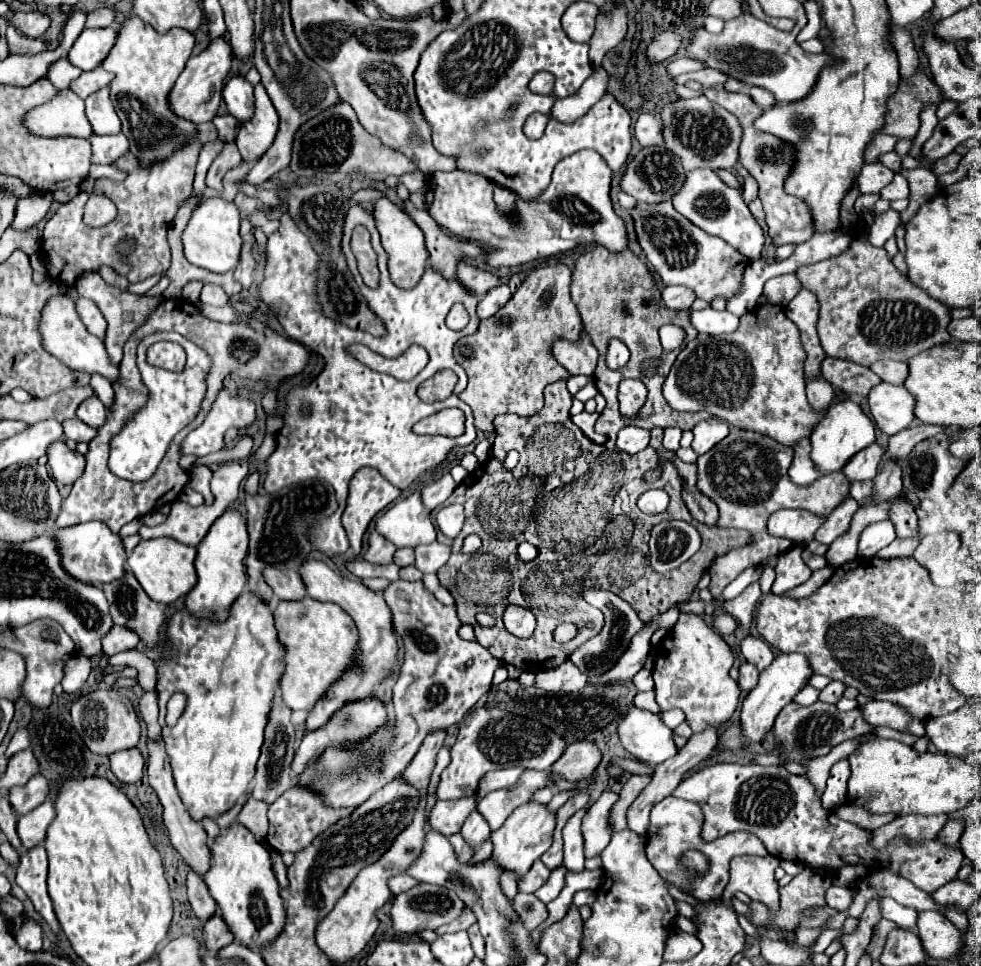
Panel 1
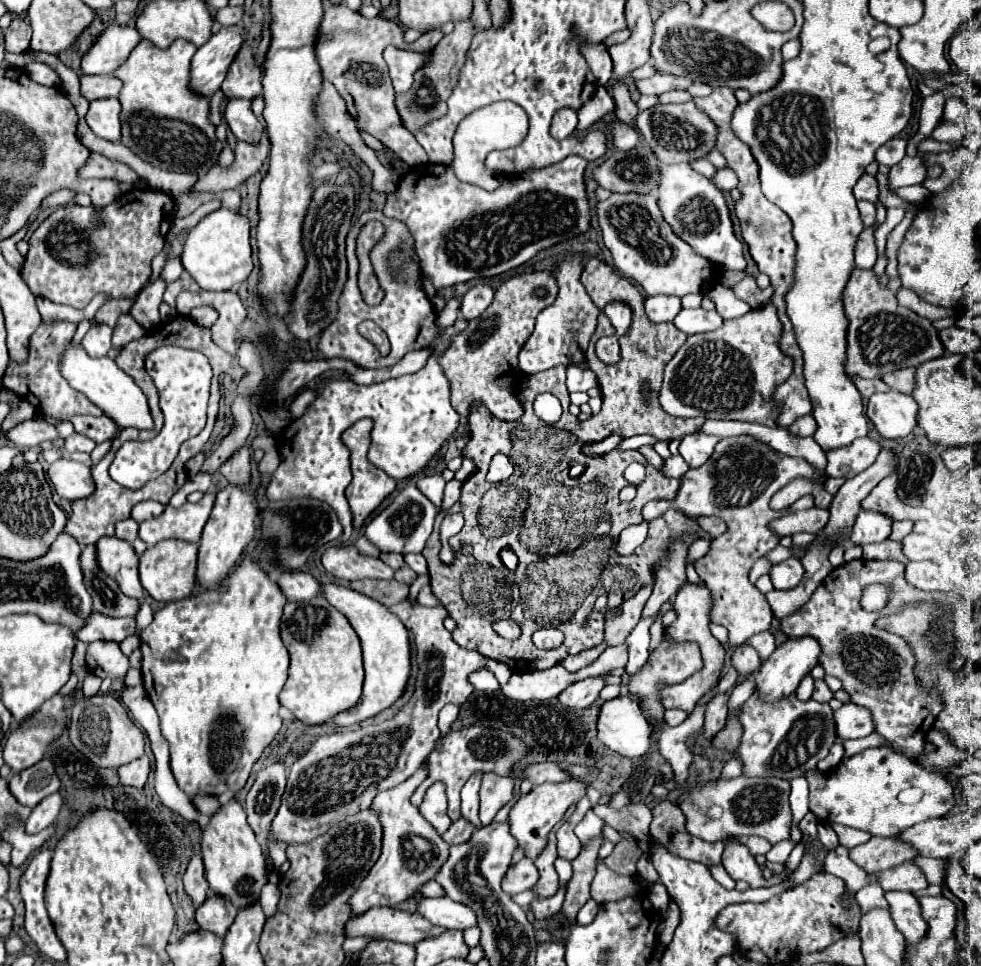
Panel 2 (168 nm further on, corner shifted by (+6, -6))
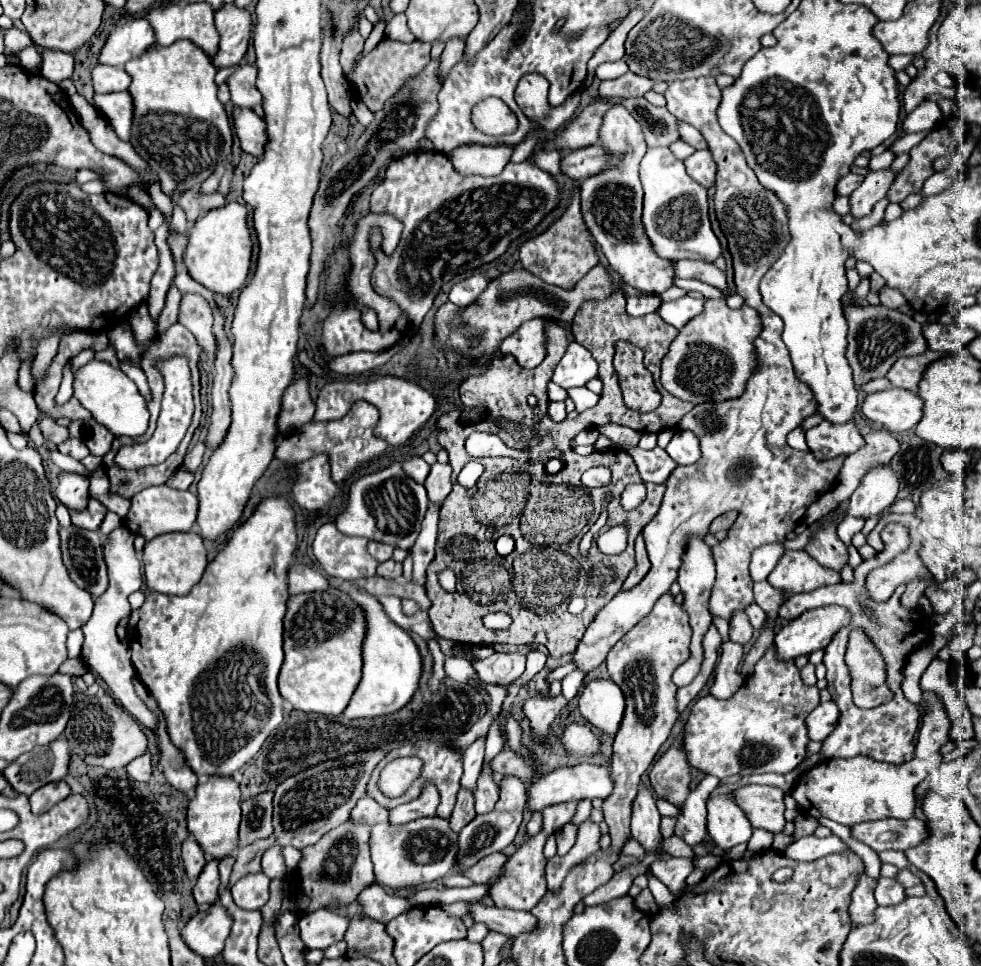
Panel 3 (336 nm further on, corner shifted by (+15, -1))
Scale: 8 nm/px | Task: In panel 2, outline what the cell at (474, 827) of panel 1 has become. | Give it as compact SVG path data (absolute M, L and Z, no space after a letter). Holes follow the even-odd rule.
M475 773L475 775L465 783L465 787L461 789L461 813L463 813L465 819L473 821L477 827L481 827L481 821L479 821L479 817L477 817L481 779L483 779L483 773Z

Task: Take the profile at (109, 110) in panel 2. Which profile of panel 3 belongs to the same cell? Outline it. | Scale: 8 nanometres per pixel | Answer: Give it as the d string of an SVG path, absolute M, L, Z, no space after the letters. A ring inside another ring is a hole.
M128 92L94 94L94 106L110 122L118 138L128 140L128 128L132 120L132 98L128 96Z

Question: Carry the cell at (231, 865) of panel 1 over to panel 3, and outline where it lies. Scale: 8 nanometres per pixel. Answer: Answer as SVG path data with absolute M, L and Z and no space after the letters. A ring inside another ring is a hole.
M210 776L208 782L196 786L196 798L188 804L188 830L204 850L208 860L222 860L234 856L238 850L240 830L240 786L232 778Z

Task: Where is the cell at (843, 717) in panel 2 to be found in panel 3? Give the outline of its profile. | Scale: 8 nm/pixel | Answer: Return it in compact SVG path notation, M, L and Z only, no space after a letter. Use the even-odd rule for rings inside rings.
M822 702L808 716L808 736L810 740L826 740L838 724L838 708L834 702Z

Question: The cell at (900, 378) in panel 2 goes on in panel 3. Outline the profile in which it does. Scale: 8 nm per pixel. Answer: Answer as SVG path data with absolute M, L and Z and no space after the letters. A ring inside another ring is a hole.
M926 350L924 354L918 356L910 356L910 358L900 358L896 360L896 364L888 370L886 378L892 382L892 386L896 388L904 388L904 390L912 390L916 392L918 382L922 378L922 372L926 368L926 364L934 362L936 358L942 358L944 352L932 352Z

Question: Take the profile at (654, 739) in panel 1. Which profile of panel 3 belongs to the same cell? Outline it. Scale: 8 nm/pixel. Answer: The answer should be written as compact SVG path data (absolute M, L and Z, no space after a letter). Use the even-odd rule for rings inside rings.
M592 680L580 692L580 714L608 736L616 736L624 718L624 706L624 694L612 680Z

